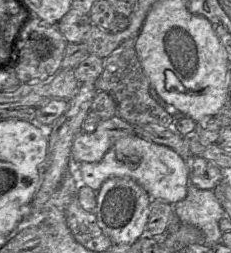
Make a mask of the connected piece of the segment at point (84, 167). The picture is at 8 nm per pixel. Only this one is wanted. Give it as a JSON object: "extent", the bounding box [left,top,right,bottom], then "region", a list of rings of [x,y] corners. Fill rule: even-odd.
{"extent":[80,135,190,205],"region":[[[138,135],[118,139],[101,161],[82,162],[80,170],[84,185],[96,192],[109,178],[129,178],[142,186],[152,199],[172,205],[185,199],[190,185],[188,165],[181,155],[167,146],[147,141]]]}

